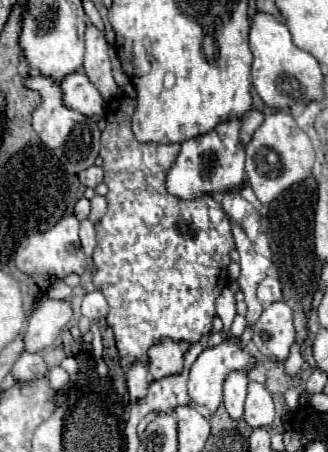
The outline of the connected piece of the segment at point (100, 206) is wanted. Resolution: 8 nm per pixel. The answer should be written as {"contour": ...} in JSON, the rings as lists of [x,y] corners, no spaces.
{"contour":[[[93,196],[93,198],[91,198],[91,216],[89,216],[89,220],[91,220],[91,222],[99,220],[99,218],[105,214],[105,210],[107,210],[105,198],[103,198],[103,196]]]}

